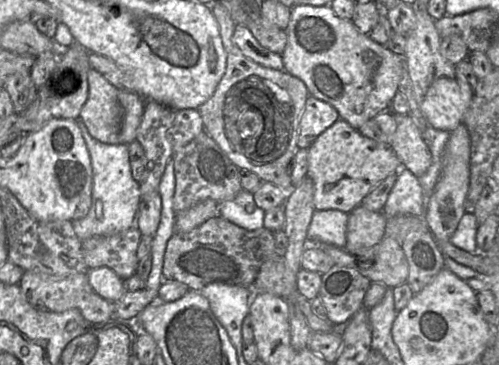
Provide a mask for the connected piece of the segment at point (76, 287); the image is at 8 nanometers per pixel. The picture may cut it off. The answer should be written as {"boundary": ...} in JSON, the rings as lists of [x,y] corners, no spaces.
{"boundary":[[[25,271],[18,286],[26,301],[36,309],[54,313],[77,309],[92,324],[102,324],[114,318],[114,302],[98,296],[89,284],[88,273],[75,273],[66,277],[54,277],[38,271]]]}

